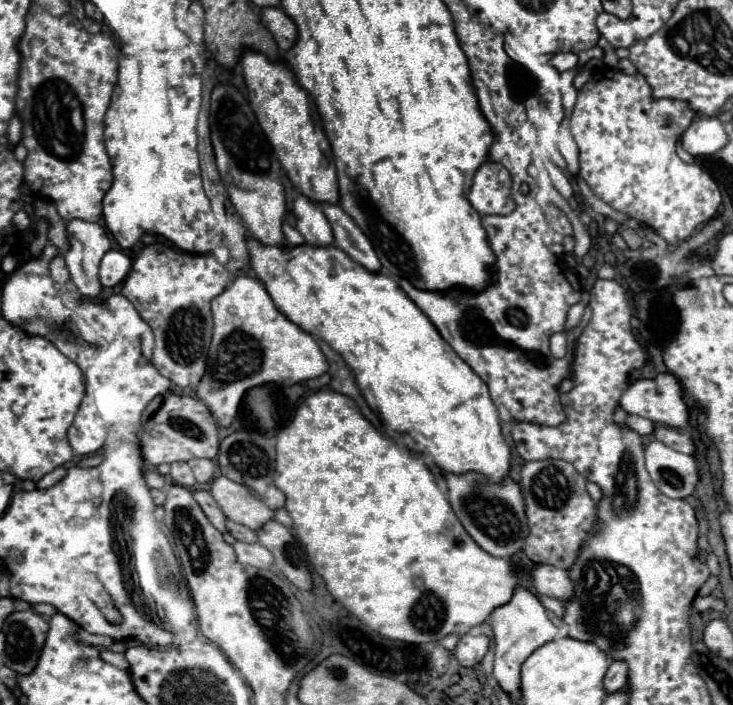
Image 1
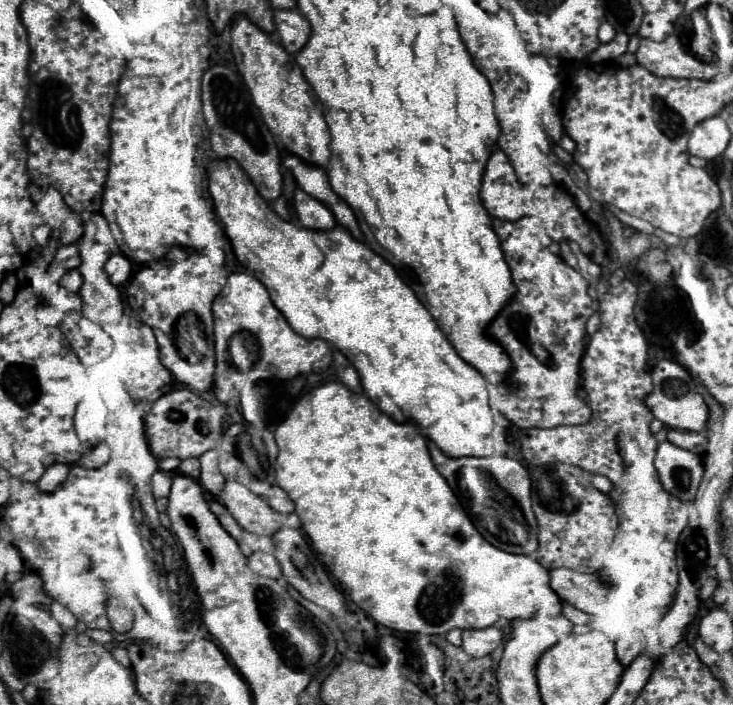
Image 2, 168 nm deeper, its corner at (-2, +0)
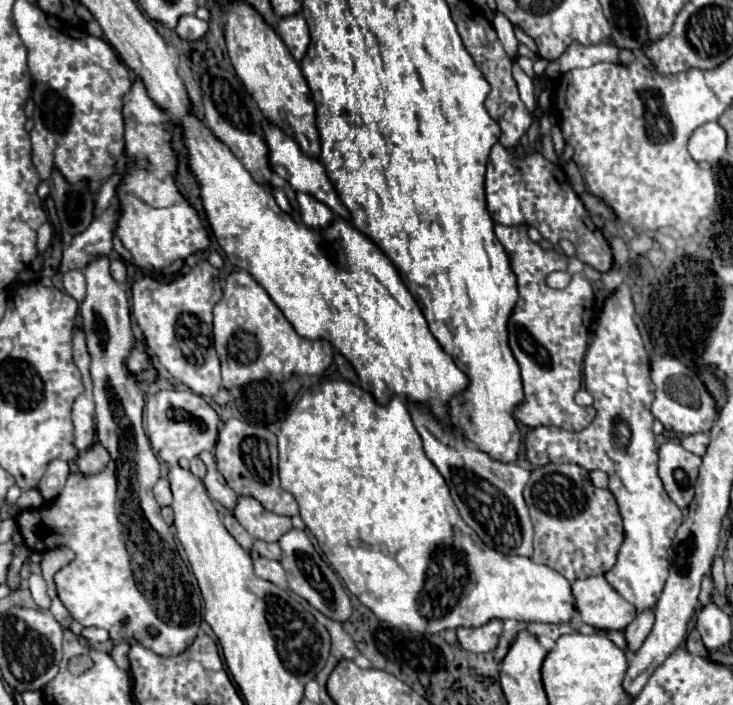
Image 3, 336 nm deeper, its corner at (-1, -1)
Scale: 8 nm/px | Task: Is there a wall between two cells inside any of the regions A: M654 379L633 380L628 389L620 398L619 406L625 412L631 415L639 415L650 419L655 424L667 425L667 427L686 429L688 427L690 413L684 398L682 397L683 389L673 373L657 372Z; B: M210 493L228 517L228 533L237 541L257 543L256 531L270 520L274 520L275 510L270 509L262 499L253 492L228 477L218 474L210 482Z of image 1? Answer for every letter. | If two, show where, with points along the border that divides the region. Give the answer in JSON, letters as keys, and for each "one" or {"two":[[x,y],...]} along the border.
{"A":"one","B":{"two":[[228,519],[230,518],[255,531]]}}

